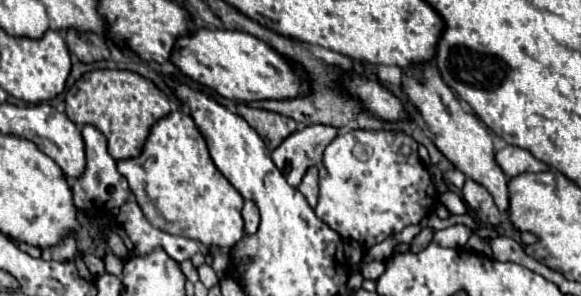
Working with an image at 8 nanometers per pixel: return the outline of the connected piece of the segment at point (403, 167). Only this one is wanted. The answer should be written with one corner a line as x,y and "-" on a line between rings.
346,130
338,134
324,150
320,164
320,198
316,216
326,222
342,238
356,240
364,250
384,242
388,236
402,232
410,224
420,224
436,202
436,188
432,194
432,180
418,158
418,144
406,132
394,130

